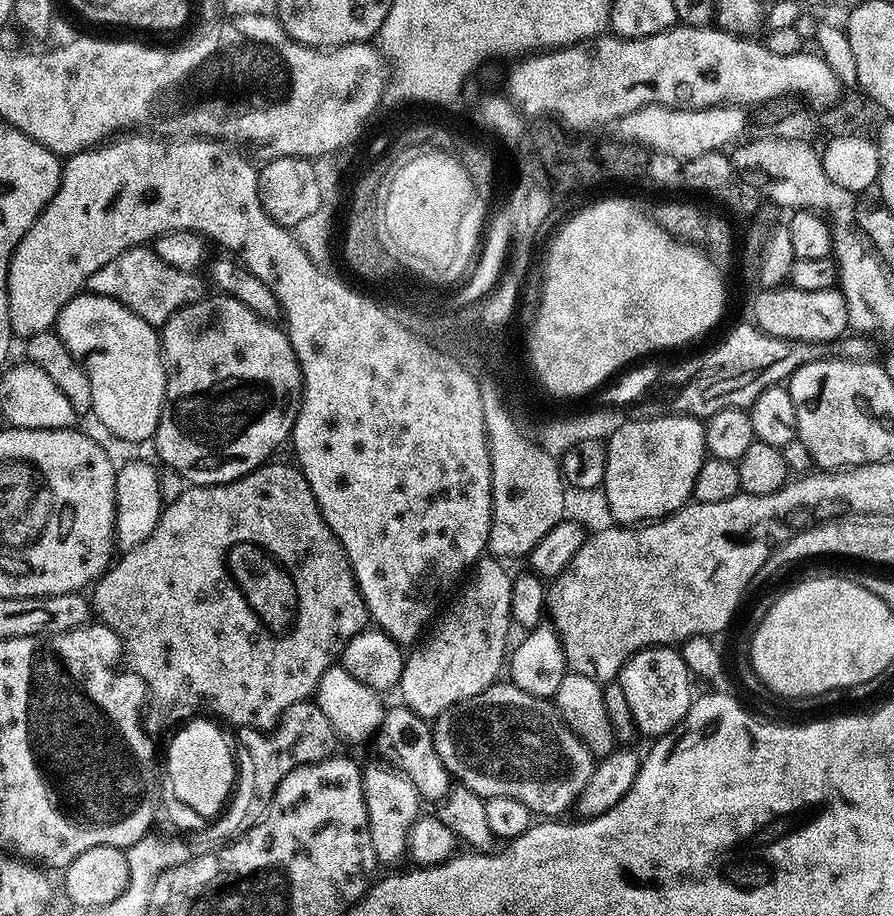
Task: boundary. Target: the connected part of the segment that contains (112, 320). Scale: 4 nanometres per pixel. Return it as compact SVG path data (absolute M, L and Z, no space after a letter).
M81 294L75 296L64 309L60 311L60 316L56 319L55 335L60 335L62 343L68 347L68 352L73 361L83 365L84 371L88 374L90 386L93 388L93 404L91 411L96 412L96 416L100 419L100 424L108 432L113 432L120 440L129 440L132 444L140 444L143 440L151 441L156 435L160 421L164 418L164 409L168 404L168 365L164 362L164 346L162 336L157 329L151 324L147 324L138 314L131 312L125 304L120 304L116 300L111 300L103 294Z

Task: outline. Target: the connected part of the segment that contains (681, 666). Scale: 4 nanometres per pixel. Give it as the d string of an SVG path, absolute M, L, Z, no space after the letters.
M657 646L637 652L624 665L618 681L626 694L630 710L633 711L636 727L641 733L645 732L651 738L667 736L684 719L684 695L691 690L694 680L681 653L675 647Z

